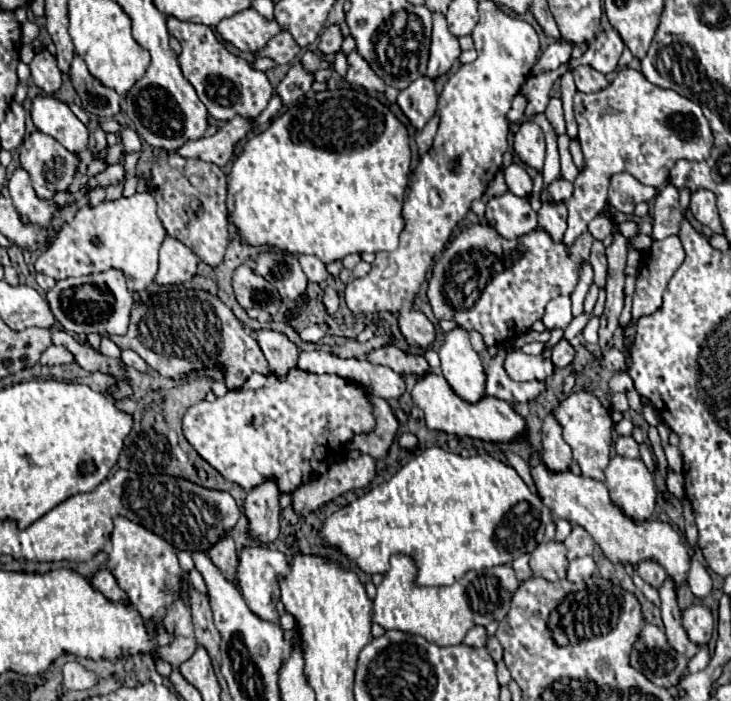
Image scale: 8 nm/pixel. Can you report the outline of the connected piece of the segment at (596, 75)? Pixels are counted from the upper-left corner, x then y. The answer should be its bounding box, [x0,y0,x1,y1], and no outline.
[574,65,608,93]

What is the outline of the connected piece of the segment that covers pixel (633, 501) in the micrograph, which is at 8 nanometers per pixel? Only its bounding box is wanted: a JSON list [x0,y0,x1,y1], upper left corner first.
[606,457,656,521]

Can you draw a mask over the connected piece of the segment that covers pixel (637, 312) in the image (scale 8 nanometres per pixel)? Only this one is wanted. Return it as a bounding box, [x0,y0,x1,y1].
[632,235,684,321]

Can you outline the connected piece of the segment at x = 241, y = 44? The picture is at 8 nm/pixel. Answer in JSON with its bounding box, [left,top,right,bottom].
[216,9,282,53]

